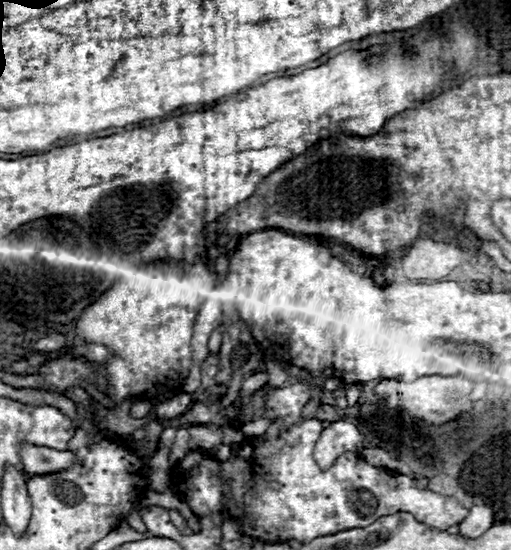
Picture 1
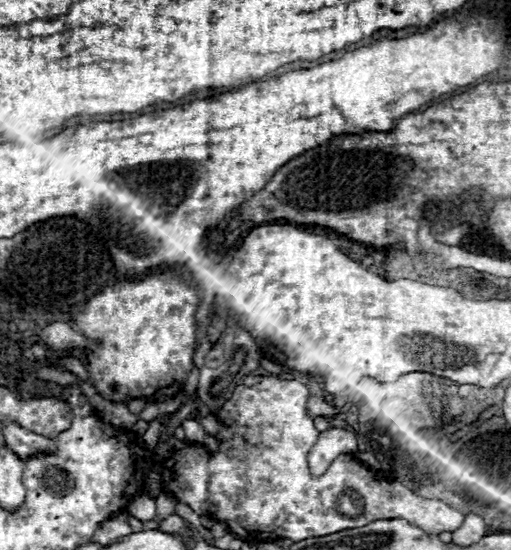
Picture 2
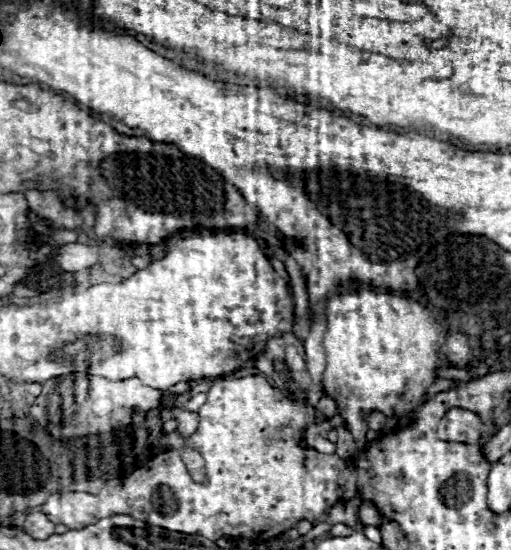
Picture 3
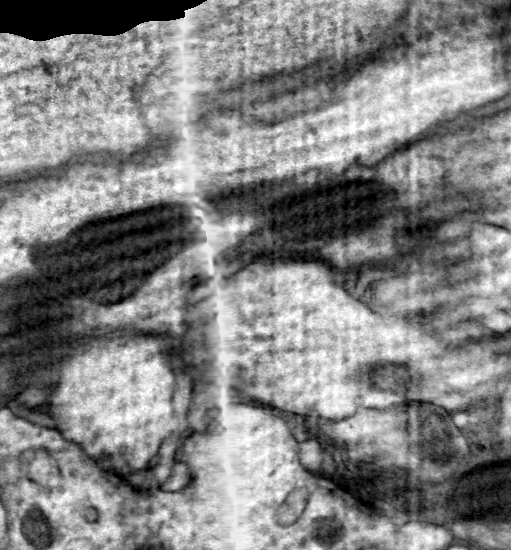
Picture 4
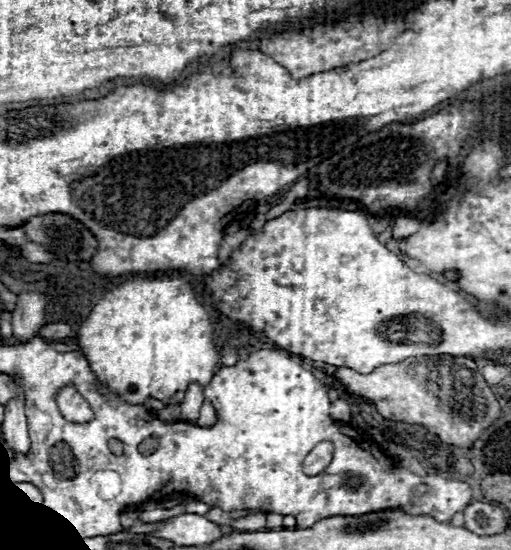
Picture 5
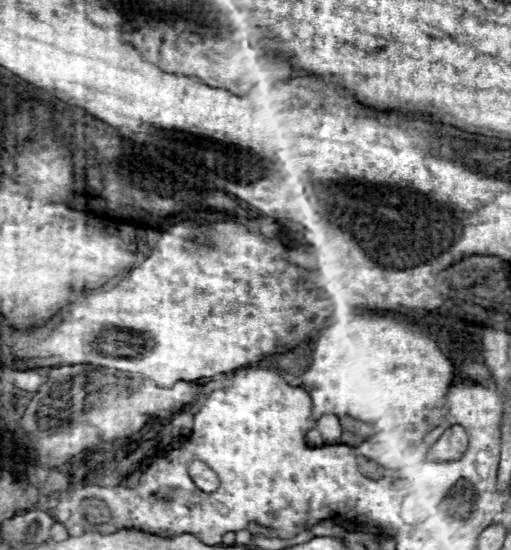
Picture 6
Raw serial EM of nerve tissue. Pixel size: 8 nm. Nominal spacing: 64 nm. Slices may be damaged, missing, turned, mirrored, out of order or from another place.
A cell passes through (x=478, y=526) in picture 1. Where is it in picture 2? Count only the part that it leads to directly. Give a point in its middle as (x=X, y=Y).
(x=473, y=529)

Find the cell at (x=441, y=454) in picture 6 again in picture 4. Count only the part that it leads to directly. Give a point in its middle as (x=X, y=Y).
(x=37, y=465)

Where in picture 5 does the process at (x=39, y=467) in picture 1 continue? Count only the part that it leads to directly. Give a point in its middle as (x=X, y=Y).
(x=1, y=385)

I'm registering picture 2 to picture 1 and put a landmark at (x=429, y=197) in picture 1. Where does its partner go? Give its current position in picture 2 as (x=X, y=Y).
(x=435, y=198)

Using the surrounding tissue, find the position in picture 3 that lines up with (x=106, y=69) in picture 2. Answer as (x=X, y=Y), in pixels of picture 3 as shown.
(x=409, y=85)

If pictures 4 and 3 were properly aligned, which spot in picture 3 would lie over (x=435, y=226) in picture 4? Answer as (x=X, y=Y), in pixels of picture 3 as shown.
(x=61, y=195)

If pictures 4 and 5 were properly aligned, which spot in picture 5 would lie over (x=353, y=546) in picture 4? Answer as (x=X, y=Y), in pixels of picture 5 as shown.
(x=379, y=498)

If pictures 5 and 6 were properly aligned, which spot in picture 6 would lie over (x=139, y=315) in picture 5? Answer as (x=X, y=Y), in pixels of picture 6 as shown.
(x=391, y=349)

